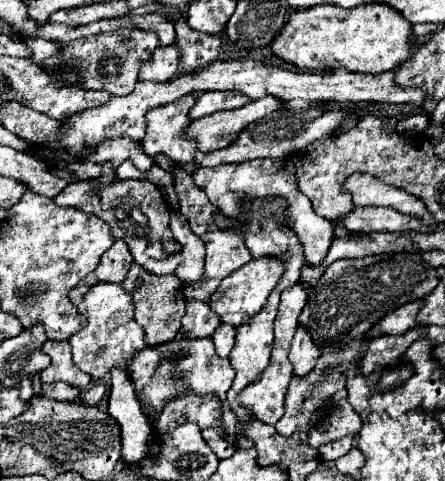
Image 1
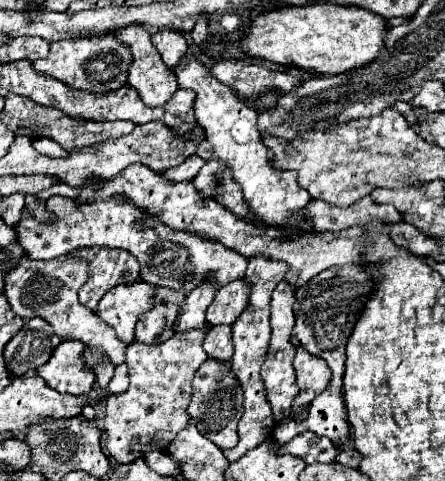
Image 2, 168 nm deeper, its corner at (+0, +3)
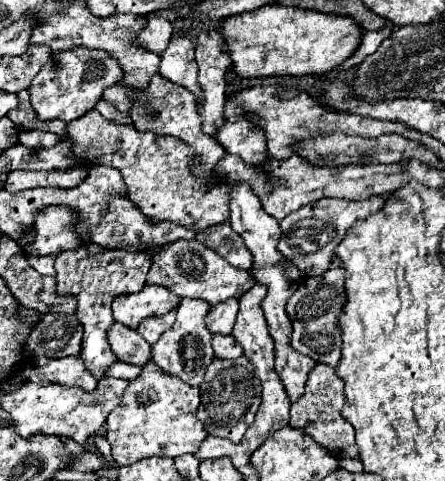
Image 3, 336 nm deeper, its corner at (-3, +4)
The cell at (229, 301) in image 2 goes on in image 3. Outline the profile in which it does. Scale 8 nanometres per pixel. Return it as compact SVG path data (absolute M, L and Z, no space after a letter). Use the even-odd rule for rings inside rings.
M223 300L215 308L209 310L209 316L205 318L207 328L213 334L231 334L235 316L239 312L239 300Z

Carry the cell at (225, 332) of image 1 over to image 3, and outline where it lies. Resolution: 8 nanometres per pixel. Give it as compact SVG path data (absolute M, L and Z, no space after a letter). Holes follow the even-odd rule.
M219 334L219 336L213 336L213 350L215 350L215 356L217 358L229 358L229 360L235 360L243 354L243 348L235 342L233 336L229 334Z

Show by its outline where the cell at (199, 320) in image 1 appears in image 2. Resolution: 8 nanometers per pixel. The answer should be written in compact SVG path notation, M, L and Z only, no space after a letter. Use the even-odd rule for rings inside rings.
M210 327L202 333L180 333L160 345L146 345L134 341L126 349L126 365L130 371L130 387L120 395L112 395L106 401L104 429L106 449L116 463L132 463L138 457L166 449L176 435L188 427L190 415L186 407L192 395L192 379L198 367L208 359L202 349L202 341Z

